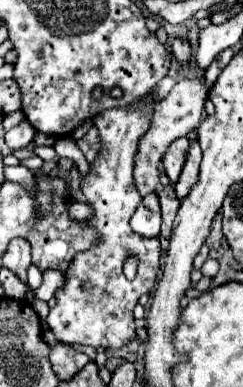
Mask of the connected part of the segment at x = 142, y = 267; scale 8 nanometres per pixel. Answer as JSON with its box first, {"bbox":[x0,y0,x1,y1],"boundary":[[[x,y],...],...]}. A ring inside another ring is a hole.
{"bbox":[46,94,160,350],"boundary":[[[150,94],[134,104],[124,108],[104,110],[94,118],[98,128],[100,150],[90,172],[82,178],[82,194],[92,206],[94,214],[84,220],[86,226],[96,230],[98,242],[86,252],[72,258],[68,270],[64,272],[64,282],[56,290],[56,306],[46,316],[46,324],[52,328],[54,336],[64,344],[88,344],[92,348],[120,350],[128,342],[136,340],[136,324],[132,310],[138,304],[138,298],[146,292],[152,292],[156,276],[160,270],[160,242],[158,238],[144,238],[132,232],[128,220],[142,202],[142,196],[136,194],[136,184],[132,182],[134,174],[134,156],[140,138],[148,126],[148,114],[152,112],[154,100]],[[128,256],[134,256],[138,262],[138,274],[134,280],[126,280],[124,264]]]}

